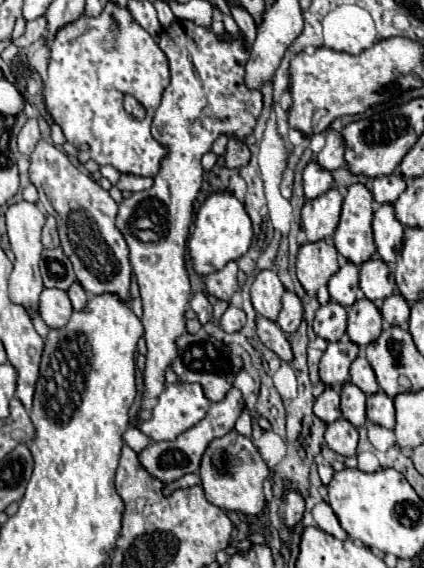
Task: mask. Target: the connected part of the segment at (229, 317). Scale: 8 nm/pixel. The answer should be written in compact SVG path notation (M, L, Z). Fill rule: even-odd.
M228 306L228 310L224 312L224 316L220 320L220 326L222 326L224 332L238 332L238 330L242 330L244 322L246 322L244 310L234 308L234 306Z

